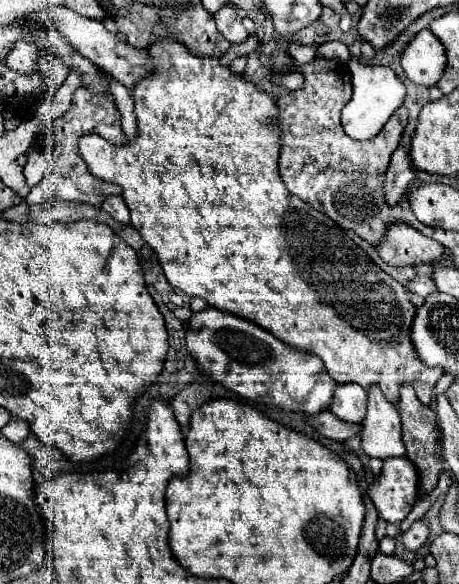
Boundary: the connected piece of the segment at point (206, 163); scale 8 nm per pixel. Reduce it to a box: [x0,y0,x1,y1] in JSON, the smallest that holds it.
[79,27,443,405]

